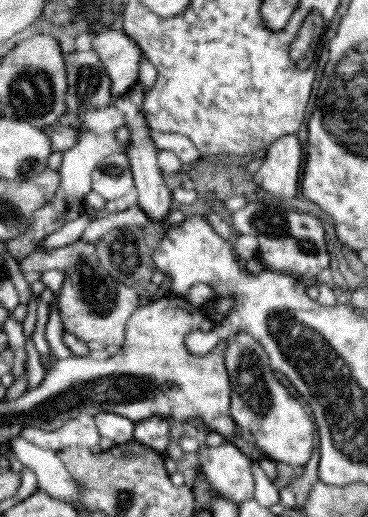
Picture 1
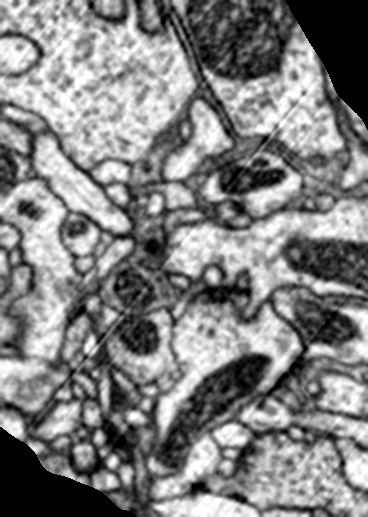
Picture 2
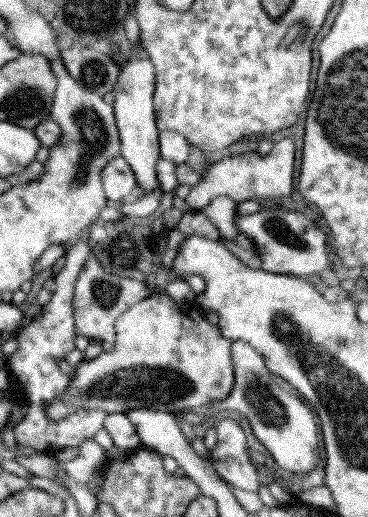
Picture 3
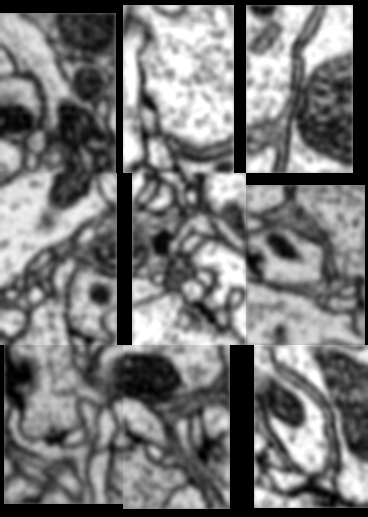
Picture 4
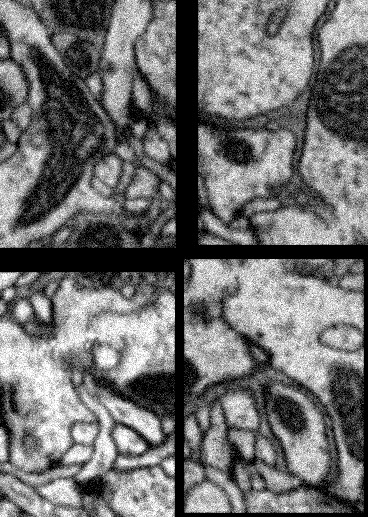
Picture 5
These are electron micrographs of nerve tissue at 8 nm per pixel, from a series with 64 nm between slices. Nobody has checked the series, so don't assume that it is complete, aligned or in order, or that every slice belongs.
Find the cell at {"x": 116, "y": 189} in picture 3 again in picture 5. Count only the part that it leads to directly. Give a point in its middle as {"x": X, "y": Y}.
{"x": 108, "y": 173}

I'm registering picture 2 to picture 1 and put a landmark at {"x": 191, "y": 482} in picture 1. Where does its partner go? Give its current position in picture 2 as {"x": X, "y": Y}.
{"x": 322, "y": 434}

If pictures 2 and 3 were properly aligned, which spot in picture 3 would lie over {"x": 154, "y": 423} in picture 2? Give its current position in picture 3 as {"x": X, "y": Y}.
{"x": 62, "y": 373}

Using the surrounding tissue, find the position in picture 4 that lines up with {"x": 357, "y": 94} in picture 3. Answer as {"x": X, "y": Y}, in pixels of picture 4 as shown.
{"x": 342, "y": 98}

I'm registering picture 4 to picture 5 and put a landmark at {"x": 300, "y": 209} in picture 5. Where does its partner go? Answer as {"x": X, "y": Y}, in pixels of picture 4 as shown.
{"x": 292, "y": 232}

